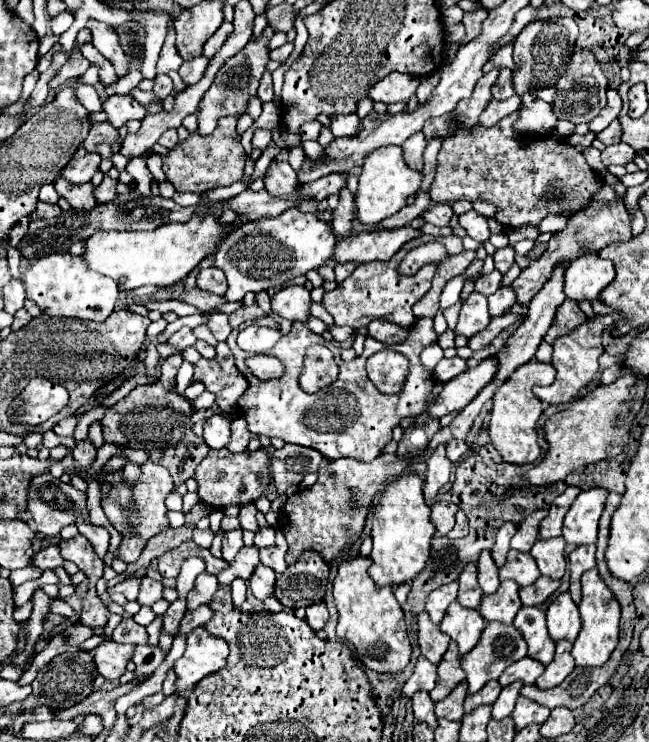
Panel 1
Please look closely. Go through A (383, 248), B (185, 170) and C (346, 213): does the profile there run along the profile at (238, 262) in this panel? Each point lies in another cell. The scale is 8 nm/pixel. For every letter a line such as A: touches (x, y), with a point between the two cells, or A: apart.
A: touches (334, 250)
B: apart
C: touches (333, 231)

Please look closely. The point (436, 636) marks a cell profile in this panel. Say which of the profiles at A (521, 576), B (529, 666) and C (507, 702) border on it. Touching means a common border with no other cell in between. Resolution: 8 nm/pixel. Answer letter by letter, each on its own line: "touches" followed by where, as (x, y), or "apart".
A: apart
B: apart
C: apart

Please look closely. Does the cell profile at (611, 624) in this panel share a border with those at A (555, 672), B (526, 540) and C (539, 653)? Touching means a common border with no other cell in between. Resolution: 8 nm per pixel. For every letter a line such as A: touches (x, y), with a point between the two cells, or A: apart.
A: touches (571, 654)
B: apart
C: apart

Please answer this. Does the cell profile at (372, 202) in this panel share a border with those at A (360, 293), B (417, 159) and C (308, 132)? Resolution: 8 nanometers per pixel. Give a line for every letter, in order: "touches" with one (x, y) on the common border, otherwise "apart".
A: apart
B: touches (406, 162)
C: apart

